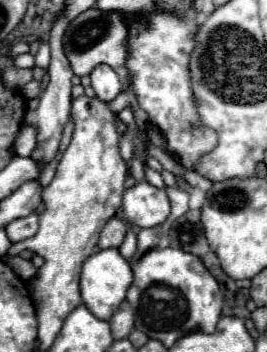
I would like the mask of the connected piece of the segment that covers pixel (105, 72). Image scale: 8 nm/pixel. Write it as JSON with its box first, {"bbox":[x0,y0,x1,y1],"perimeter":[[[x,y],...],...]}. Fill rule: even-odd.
{"bbox":[91,65,121,101],"perimeter":[[[99,65],[91,71],[91,87],[103,101],[113,101],[121,93],[121,81],[109,65]]]}

